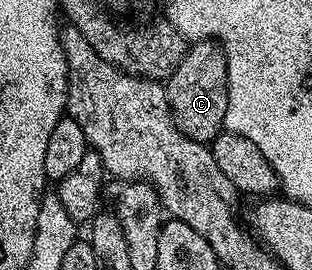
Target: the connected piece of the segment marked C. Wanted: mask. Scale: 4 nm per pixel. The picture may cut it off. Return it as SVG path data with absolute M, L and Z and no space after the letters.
M214 40L190 43L187 54L177 64L171 77L166 79L165 89L171 115L179 131L195 142L214 142L224 129L225 108L229 100L227 57L222 46Z

